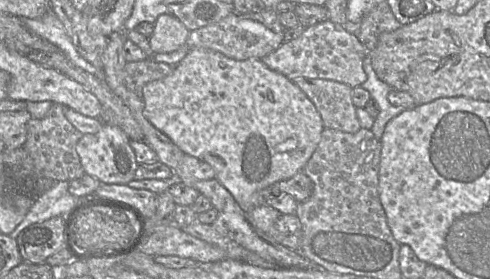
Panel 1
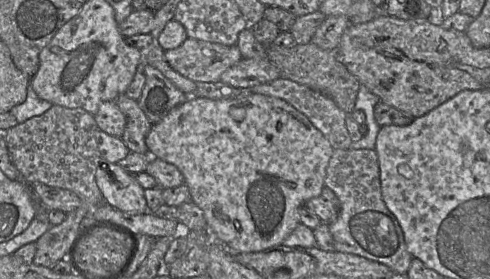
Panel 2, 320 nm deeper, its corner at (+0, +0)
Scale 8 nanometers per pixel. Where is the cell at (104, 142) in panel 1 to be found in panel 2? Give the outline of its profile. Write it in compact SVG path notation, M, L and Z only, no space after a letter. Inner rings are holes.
M101 158L95 175L97 186L108 204L129 214L148 211L145 189L134 175L125 171L118 163Z

